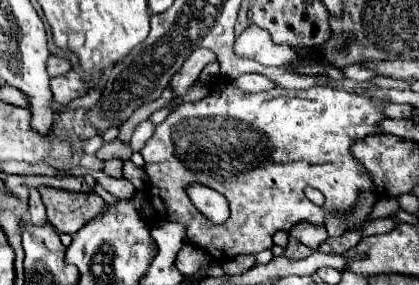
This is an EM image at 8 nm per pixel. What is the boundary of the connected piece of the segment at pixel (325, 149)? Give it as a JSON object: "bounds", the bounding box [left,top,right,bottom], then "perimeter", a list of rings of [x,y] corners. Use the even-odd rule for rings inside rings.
{"bounds":[140,78,384,260],"perimeter":[[[218,78],[216,82],[210,84],[210,92],[198,100],[198,102],[190,102],[190,104],[182,104],[178,106],[176,110],[172,110],[168,114],[168,118],[156,126],[156,132],[154,136],[146,142],[146,146],[140,150],[140,154],[144,156],[146,160],[146,174],[150,178],[150,184],[152,188],[156,188],[156,202],[154,206],[160,206],[160,212],[156,208],[154,216],[162,222],[178,222],[186,228],[186,236],[188,236],[188,242],[206,250],[214,260],[228,260],[228,258],[234,258],[238,254],[258,254],[262,250],[268,250],[272,248],[272,236],[274,232],[278,230],[284,230],[288,232],[294,224],[298,222],[310,222],[310,224],[324,224],[324,216],[328,210],[348,210],[352,206],[356,206],[356,200],[358,200],[358,194],[360,192],[366,192],[366,190],[374,190],[374,186],[370,184],[370,176],[366,172],[366,168],[362,168],[362,164],[358,164],[358,160],[354,160],[352,152],[350,152],[350,140],[356,138],[356,136],[368,136],[370,132],[380,132],[378,130],[378,120],[382,120],[384,116],[380,114],[378,106],[384,104],[384,102],[376,102],[376,100],[370,100],[370,98],[364,98],[364,96],[358,96],[358,94],[350,94],[346,90],[334,90],[334,88],[322,88],[322,86],[314,86],[314,88],[308,88],[308,90],[286,90],[286,88],[274,88],[274,90],[266,90],[266,92],[242,92],[240,88],[236,88],[234,84],[230,84],[228,80],[222,80]],[[192,182],[200,182],[208,188],[214,188],[216,192],[220,192],[226,200],[228,200],[228,208],[230,208],[230,218],[222,224],[212,224],[188,198],[186,194],[186,186],[192,184]],[[306,186],[312,186],[316,190],[320,190],[324,194],[324,206],[316,206],[312,204],[306,194],[304,194],[304,188]]]}

